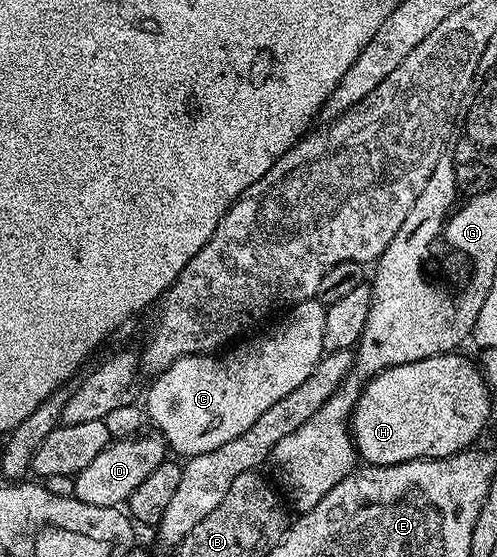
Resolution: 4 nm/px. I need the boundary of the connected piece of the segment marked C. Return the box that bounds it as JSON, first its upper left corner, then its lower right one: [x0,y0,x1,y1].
[144,297,327,457]

